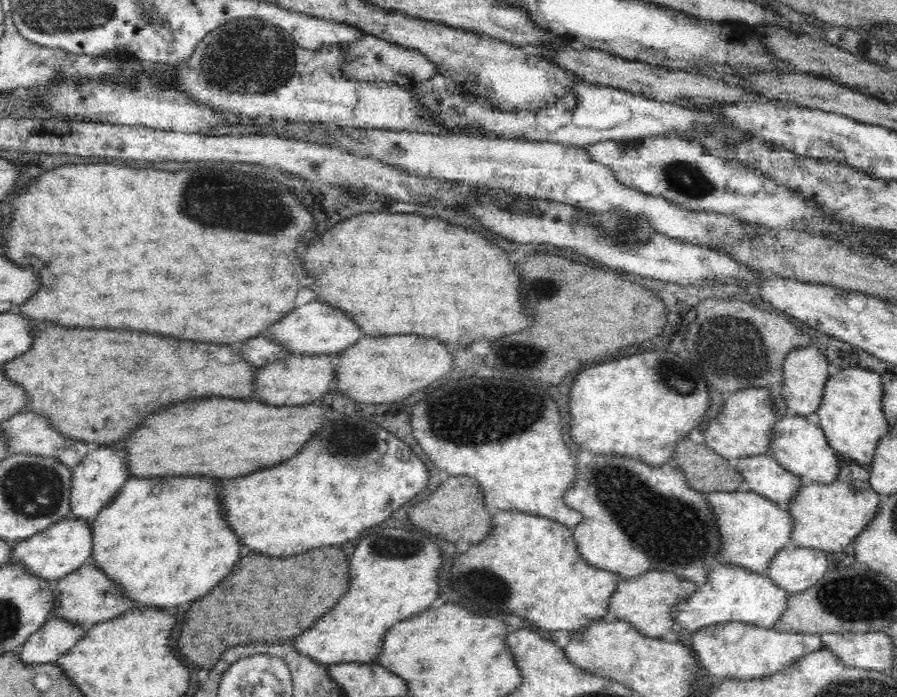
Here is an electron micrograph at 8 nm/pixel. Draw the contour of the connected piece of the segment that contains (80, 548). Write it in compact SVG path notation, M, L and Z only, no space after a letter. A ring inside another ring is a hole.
M68 516L56 522L46 530L32 535L30 538L13 544L12 554L9 560L14 565L23 566L25 572L40 577L41 580L56 582L72 571L78 570L86 562L92 559L92 529L91 524L76 516Z

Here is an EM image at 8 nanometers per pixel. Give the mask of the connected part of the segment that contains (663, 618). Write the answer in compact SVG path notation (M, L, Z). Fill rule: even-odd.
M648 570L637 578L625 579L617 584L616 590L609 599L608 612L614 614L617 621L632 624L642 634L650 638L663 639L666 634L677 631L676 621L672 618L673 607L698 590L695 582L682 579L670 572Z

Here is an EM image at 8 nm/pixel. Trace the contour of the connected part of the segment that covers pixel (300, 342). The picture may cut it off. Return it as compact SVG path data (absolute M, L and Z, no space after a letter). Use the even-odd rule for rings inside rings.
M312 300L294 312L290 312L286 318L282 318L276 324L274 338L286 346L290 354L330 355L349 350L349 347L364 338L366 334L356 330L356 322L348 318L348 314L340 314L334 306L328 306L326 302Z

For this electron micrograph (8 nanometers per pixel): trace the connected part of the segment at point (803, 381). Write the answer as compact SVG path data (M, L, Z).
M814 346L797 347L796 350L789 351L782 367L783 386L780 388L788 403L789 414L806 417L817 412L825 383L830 378L829 366L828 358Z

